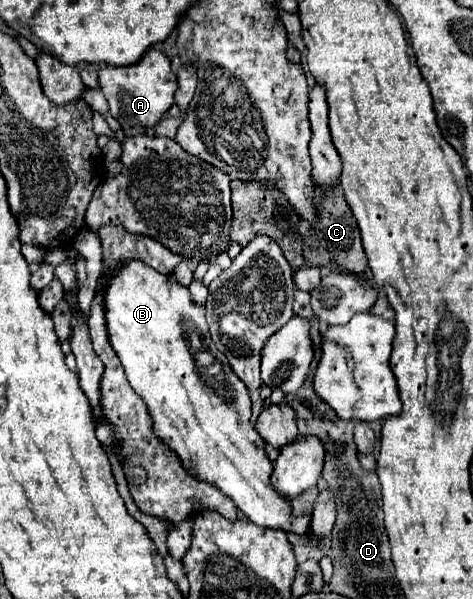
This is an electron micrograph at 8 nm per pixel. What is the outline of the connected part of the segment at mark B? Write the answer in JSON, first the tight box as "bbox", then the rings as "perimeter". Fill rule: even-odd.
{"bbox":[105,261,311,537],"perimeter":[[[129,261],[119,267],[109,279],[105,287],[105,309],[109,339],[119,361],[125,367],[127,381],[147,405],[147,411],[153,419],[153,433],[161,441],[165,441],[165,445],[181,459],[183,469],[187,469],[187,473],[191,473],[191,477],[195,477],[197,481],[211,483],[221,493],[225,493],[237,505],[237,509],[247,515],[249,521],[301,537],[309,535],[311,515],[295,517],[289,499],[277,493],[269,483],[273,463],[265,455],[265,441],[251,425],[249,391],[243,381],[235,373],[231,373],[227,359],[221,357],[217,347],[213,345],[205,321],[205,307],[197,305],[191,299],[189,289],[179,285],[173,275],[161,275],[141,261]],[[201,351],[213,357],[209,367],[219,367],[219,373],[211,373],[211,369],[203,367],[201,359],[197,359],[197,353]]]}

